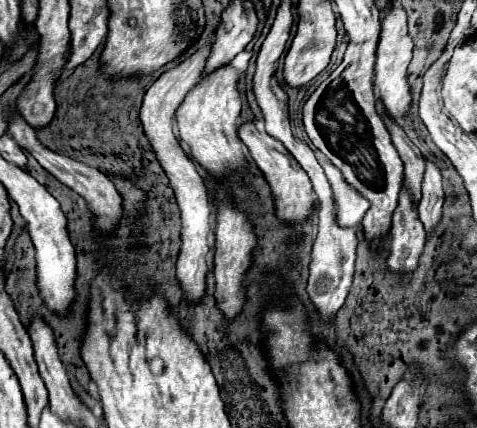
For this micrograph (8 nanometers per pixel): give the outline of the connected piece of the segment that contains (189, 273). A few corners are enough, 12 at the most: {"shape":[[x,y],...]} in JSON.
{"shape":[[214,39],[164,71],[140,119],[182,211],[176,277],[206,289],[210,203],[174,133],[174,113],[198,83]]}

